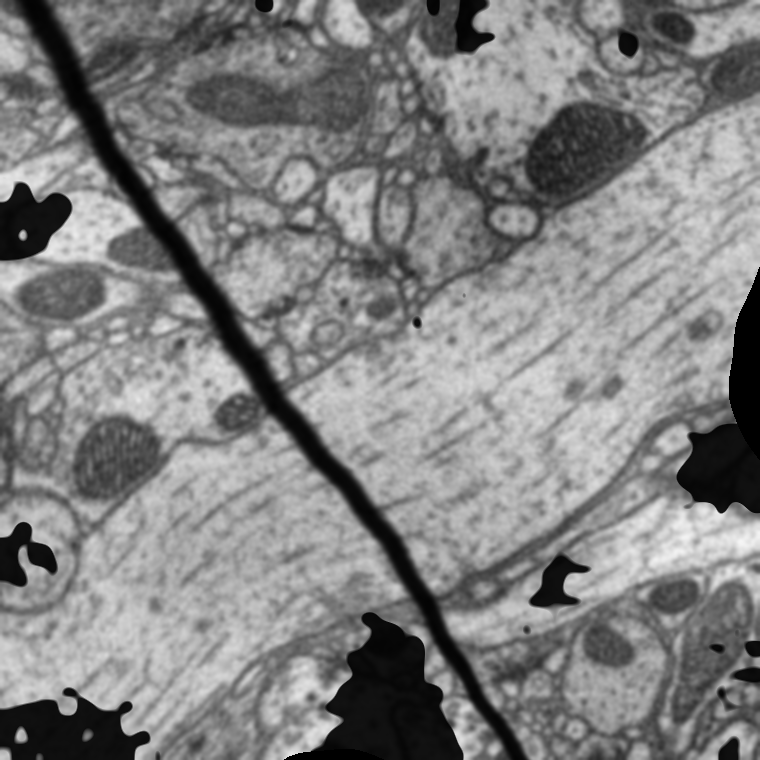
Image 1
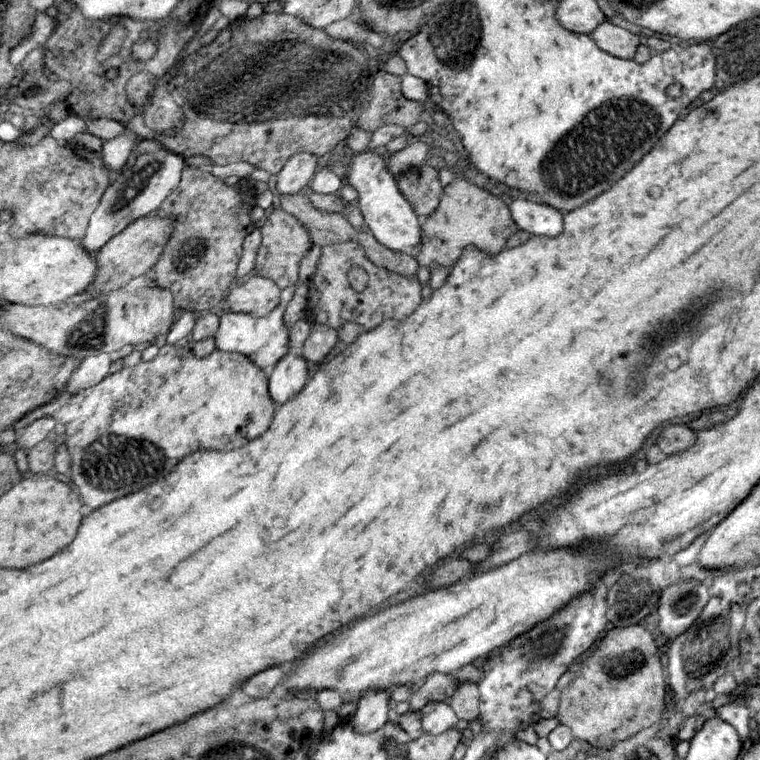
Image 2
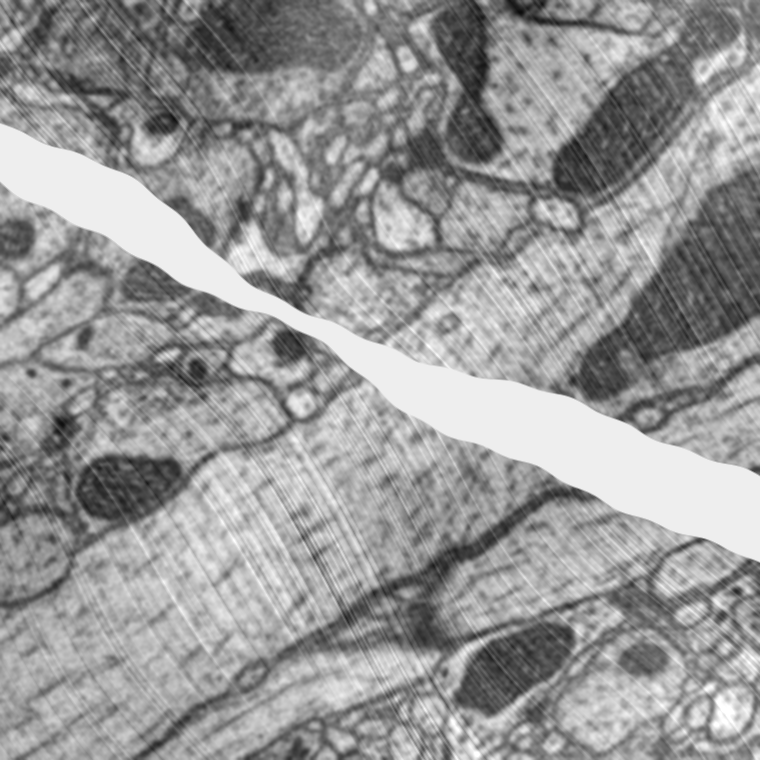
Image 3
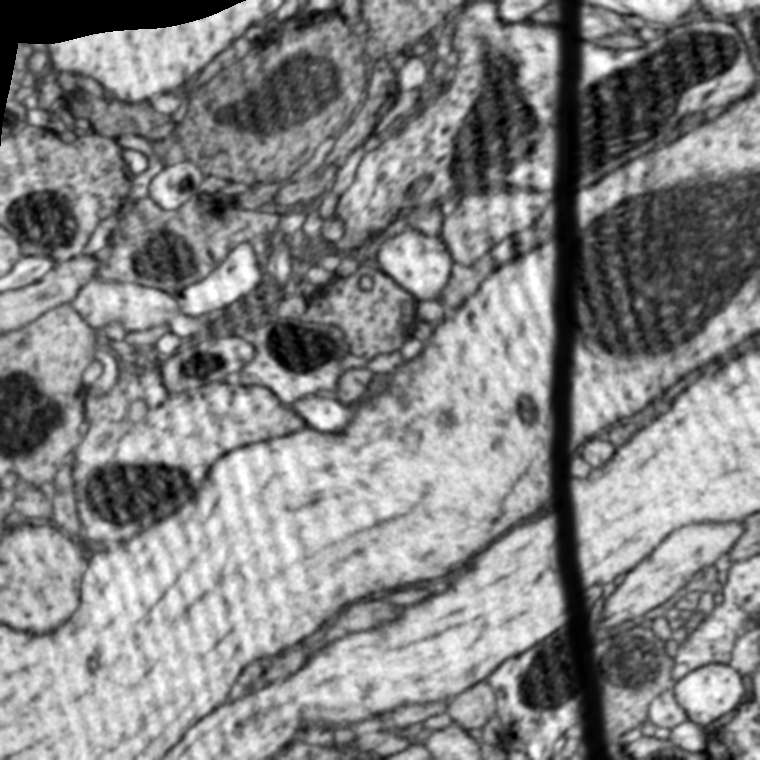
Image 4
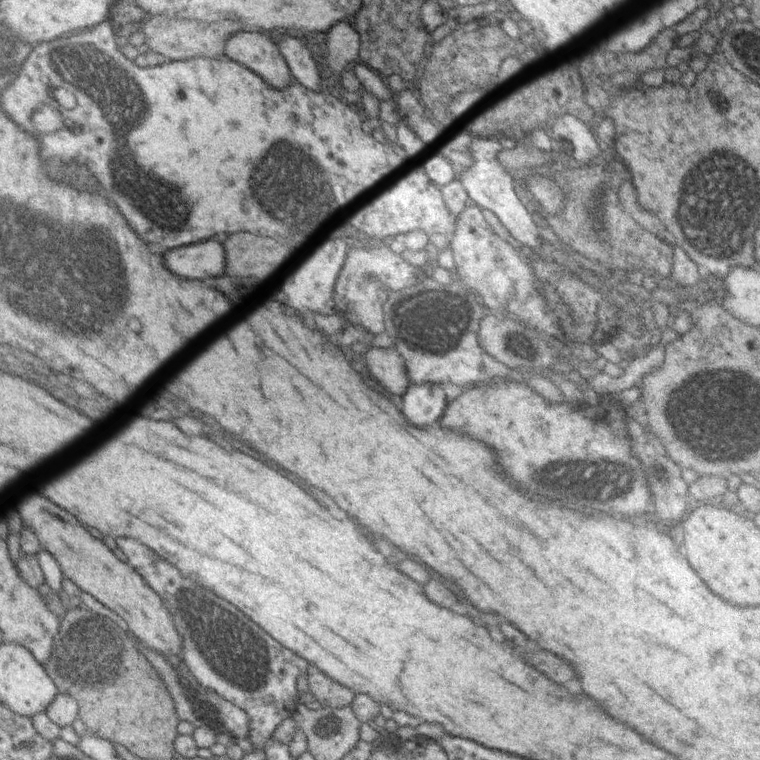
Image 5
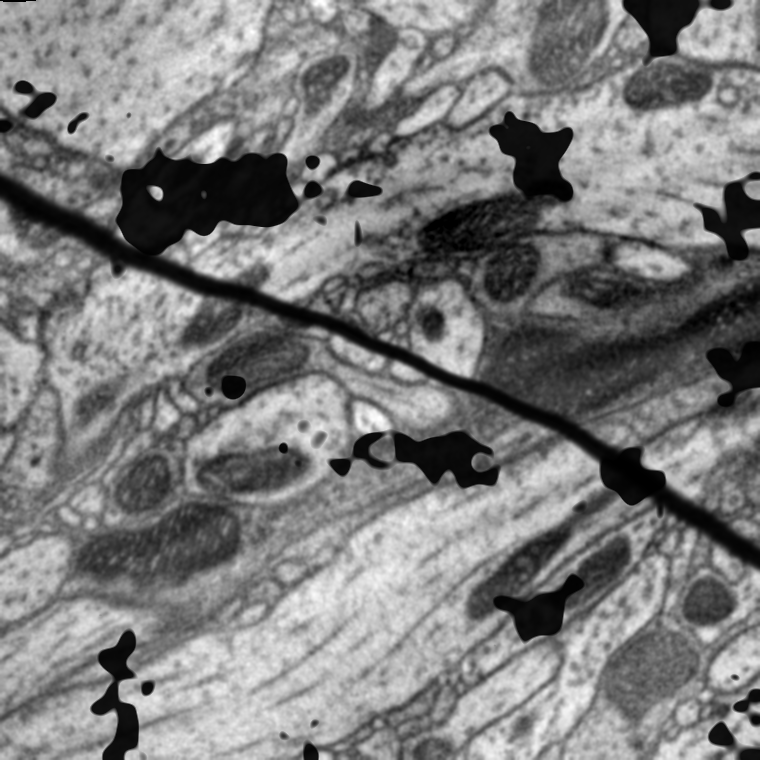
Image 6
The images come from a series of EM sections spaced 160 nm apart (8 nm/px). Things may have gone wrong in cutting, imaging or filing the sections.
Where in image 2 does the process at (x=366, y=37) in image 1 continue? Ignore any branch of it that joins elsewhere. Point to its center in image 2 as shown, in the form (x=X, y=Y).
(x=322, y=0)

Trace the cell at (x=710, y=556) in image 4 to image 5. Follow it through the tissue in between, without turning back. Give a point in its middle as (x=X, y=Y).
(x=90, y=563)

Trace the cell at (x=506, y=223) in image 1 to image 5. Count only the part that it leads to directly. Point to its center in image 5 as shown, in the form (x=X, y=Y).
(x=197, y=262)

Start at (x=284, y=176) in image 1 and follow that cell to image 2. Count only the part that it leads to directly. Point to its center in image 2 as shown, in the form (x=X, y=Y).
(x=298, y=174)

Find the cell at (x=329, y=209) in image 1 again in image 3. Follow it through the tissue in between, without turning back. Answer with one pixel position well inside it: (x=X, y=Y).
(x=399, y=226)

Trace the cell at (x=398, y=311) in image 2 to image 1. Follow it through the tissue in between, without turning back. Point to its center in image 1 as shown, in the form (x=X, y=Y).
(x=370, y=306)

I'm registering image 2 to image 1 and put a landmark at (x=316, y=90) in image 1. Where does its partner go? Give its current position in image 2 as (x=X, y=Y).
(x=315, y=79)

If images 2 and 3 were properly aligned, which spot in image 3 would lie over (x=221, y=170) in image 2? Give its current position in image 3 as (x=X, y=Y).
(x=221, y=134)

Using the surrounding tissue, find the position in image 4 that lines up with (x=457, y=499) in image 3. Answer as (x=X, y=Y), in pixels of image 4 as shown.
(x=522, y=496)

